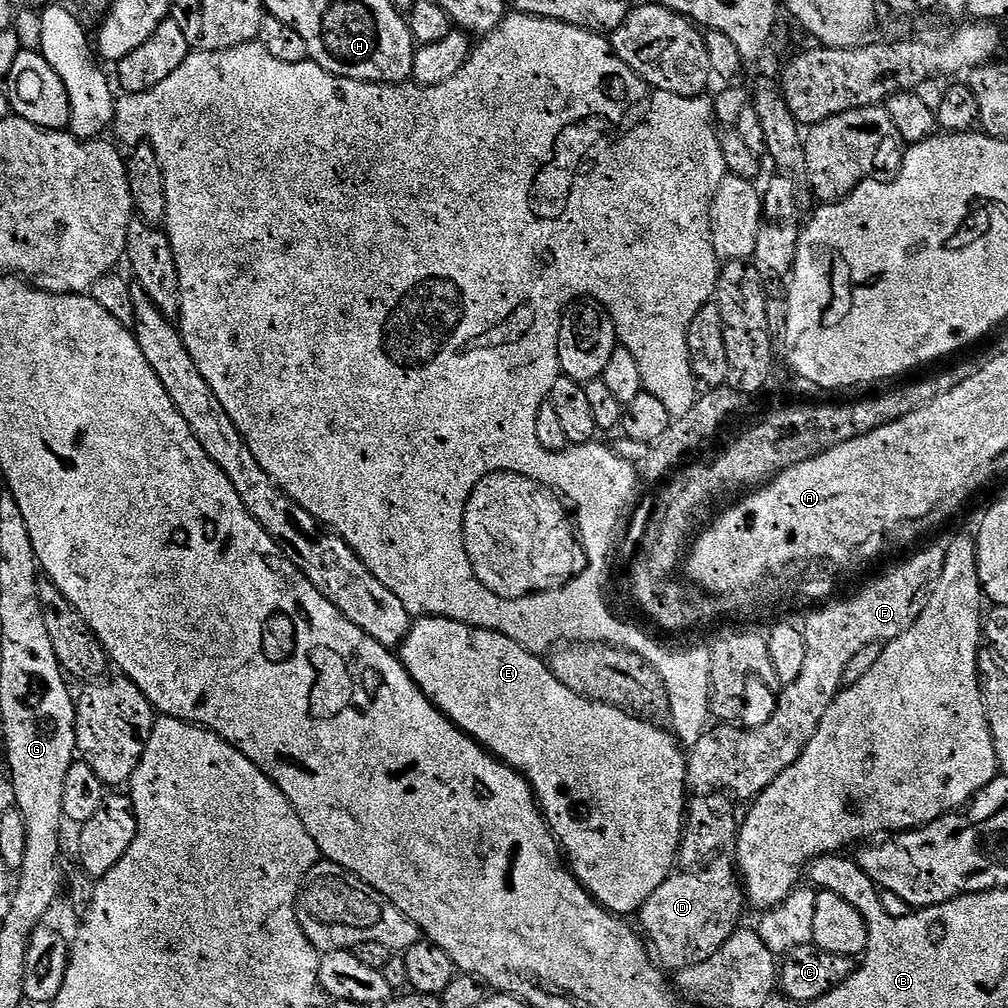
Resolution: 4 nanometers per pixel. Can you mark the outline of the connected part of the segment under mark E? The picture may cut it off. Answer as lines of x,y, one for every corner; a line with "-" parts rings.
421,616
415,621
413,627
408,629
408,635
404,637
399,649
398,655
404,662
404,668
412,675
412,681
427,694
429,700
444,713
447,719
451,720
457,728
460,728
467,736
472,737
476,743
482,745
488,749
497,760
504,761
509,768
516,769
521,776
525,776
528,780
528,784
531,786
532,791
535,792
538,801
538,807
544,814
544,819
548,821
548,826
552,830
552,835
555,836
557,844
560,845
563,855
566,857
567,863
570,865
571,871
574,873
577,880
584,885
584,889
588,891
588,895
600,905
601,908
608,909
609,912
621,917
628,918
628,915
639,913
640,907
646,902
646,898
650,898
650,894
654,894
654,890
658,890
658,886
662,886
664,882
668,880
668,877
673,875
674,869
678,864
678,853
680,851
680,835
684,833
684,817
686,815
686,785
688,782
688,761
682,748
675,745
669,737
672,732
667,736
661,735
659,730
653,731
653,728
649,728
644,721
633,720
630,714
623,713
620,708
614,707
612,704
600,704
596,700
588,700
585,696
580,696
574,690
570,690
560,681
554,673
549,670
548,665
544,661
537,658
534,652
527,652
521,644
514,642
510,638
506,638
502,634
497,632
491,632
485,628
471,628
469,624
463,624
462,622
454,622
453,620
447,620
441,616

